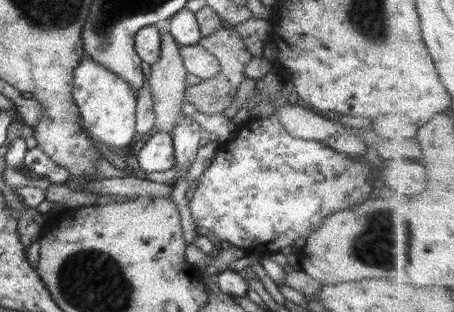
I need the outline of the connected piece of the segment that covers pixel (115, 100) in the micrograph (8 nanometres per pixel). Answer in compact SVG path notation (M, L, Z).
M84 55L79 64L72 70L73 83L72 102L78 108L80 124L84 130L91 132L94 140L107 152L113 148L122 148L130 144L134 136L134 110L136 108L136 97L134 90L116 74L108 72L104 66L93 62Z

